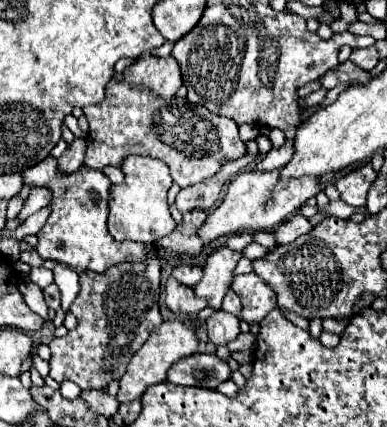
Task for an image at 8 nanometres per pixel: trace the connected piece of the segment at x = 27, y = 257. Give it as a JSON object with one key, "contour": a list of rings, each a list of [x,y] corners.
{"contour":[[[21,251],[20,261],[27,263],[31,267],[40,267],[43,266],[44,260],[40,257],[40,255],[35,251]]]}

